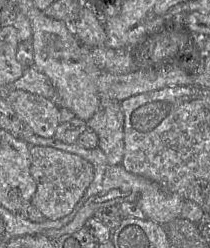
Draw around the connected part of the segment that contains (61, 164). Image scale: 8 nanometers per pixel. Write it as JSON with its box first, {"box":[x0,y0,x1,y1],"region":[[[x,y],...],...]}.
{"box":[30,146,94,220],"region":[[[30,146],[30,173],[36,182],[31,204],[45,219],[58,220],[70,214],[94,179],[94,168],[84,158],[53,147]]]}

